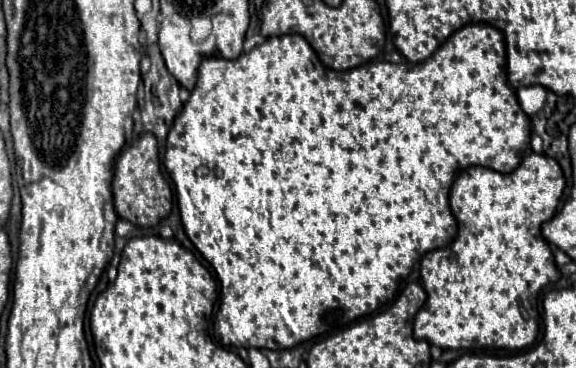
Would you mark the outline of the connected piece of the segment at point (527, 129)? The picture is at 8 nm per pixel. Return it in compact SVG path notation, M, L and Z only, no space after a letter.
M469 24L469 26L463 26L461 30L457 30L455 34L449 36L449 40L439 46L433 56L429 56L425 62L419 62L419 64L413 64L413 62L401 62L401 64L391 64L391 62L365 62L363 66L357 66L353 70L347 70L347 72L337 72L337 70L331 70L327 66L323 66L315 54L315 50L309 46L309 42L301 36L301 34L287 34L287 36L271 36L267 38L263 44L255 46L251 52L247 54L241 54L239 58L235 60L227 60L227 58L217 58L217 56L209 56L201 62L199 66L199 78L197 78L197 84L195 88L191 90L191 96L189 100L185 102L183 110L177 114L175 118L175 124L173 128L169 130L169 140L167 140L167 152L165 152L165 168L167 172L171 174L173 182L175 182L175 190L177 190L177 202L179 202L179 210L181 210L181 220L183 220L183 228L189 236L189 240L193 242L193 246L203 254L203 258L215 268L217 272L217 278L221 282L221 306L215 321L213 322L213 328L215 332L221 336L221 344L223 346L233 346L233 348L267 348L267 350L273 350L275 348L283 348L283 350L291 350L295 348L297 344L301 342L307 342L311 338L317 338L317 336L333 336L337 330L345 330L345 326L351 326L353 322L357 322L359 318L363 316L371 316L375 314L377 310L389 306L393 300L395 300L395 294L397 294L397 288L399 288L399 282L411 272L413 264L427 252L431 250L437 250L437 248L443 248L447 246L455 236L457 236L457 220L455 216L451 214L451 208L449 208L449 188L451 188L451 182L457 178L457 172L463 172L465 168L477 164L477 166L485 166L485 168L493 168L497 172L513 172L521 158L527 154L529 150L529 134L531 134L531 124L529 124L529 116L521 110L521 106L517 106L517 96L515 92L507 86L507 78L505 78L505 38L503 34L489 26L489 24Z

